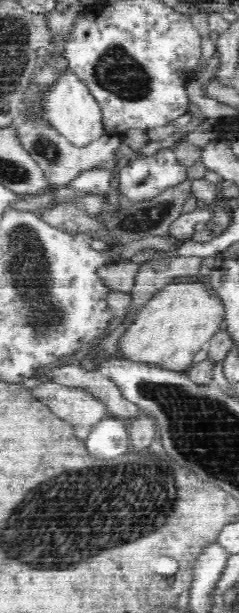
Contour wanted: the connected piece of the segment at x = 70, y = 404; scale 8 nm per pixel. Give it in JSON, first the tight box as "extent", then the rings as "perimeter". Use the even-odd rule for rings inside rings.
{"extent":[30,383,111,442],"perimeter":[[[44,383],[44,385],[30,388],[30,391],[32,392],[32,396],[36,400],[44,402],[56,417],[67,421],[68,425],[72,426],[75,437],[78,437],[82,442],[87,439],[88,434],[92,431],[93,425],[96,425],[98,421],[102,421],[102,418],[111,416],[106,404],[84,389],[76,387],[68,388],[58,383]]]}

